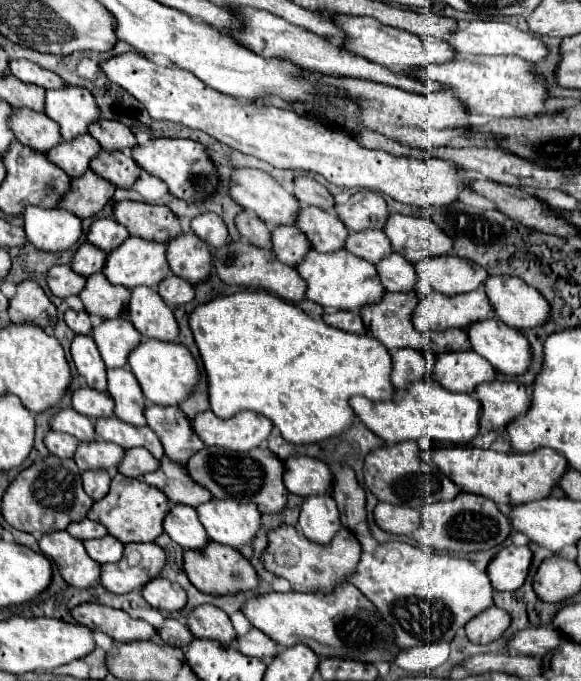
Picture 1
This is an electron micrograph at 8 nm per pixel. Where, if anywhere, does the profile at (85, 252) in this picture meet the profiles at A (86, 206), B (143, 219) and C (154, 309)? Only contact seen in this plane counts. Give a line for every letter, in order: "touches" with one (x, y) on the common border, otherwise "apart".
A: apart
B: apart
C: apart

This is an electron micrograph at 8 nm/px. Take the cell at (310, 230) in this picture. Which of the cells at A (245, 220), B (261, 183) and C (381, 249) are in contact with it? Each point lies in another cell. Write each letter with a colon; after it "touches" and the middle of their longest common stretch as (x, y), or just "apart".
A: apart
B: touches (298, 215)
C: touches (346, 239)

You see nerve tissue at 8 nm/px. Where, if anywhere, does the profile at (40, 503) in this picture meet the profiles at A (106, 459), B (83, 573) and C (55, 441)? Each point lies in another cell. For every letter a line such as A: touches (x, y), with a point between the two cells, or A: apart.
A: touches (77, 466)
B: touches (51, 532)
C: touches (60, 457)

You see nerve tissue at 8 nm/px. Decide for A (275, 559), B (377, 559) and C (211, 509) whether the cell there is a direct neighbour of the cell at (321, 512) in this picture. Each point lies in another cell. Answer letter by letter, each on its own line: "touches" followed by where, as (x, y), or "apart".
A: touches (317, 543)
B: apart
C: apart

